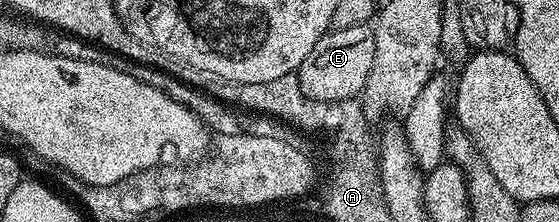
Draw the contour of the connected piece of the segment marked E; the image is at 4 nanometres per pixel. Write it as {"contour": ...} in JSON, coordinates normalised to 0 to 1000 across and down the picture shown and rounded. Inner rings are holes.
{"contour":[[[658,113],[630,117],[624,131],[597,131],[583,144],[560,207],[560,230],[533,315],[538,405],[562,450],[603,459],[631,450],[648,419],[653,369],[667,315],[667,153]]]}

